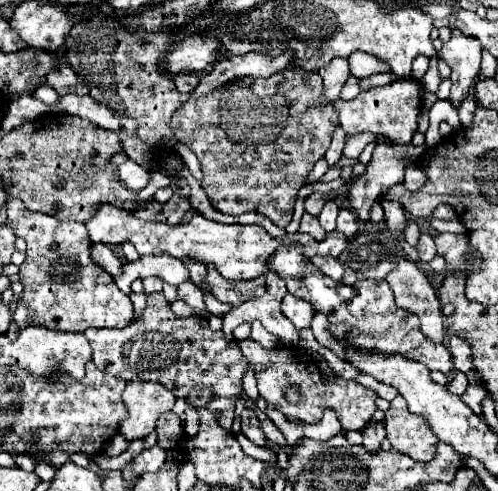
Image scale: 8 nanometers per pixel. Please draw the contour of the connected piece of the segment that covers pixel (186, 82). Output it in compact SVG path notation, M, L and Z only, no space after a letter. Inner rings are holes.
M180 73L180 75L172 77L172 79L174 79L176 89L180 93L192 93L200 83L200 75L196 75L196 73Z

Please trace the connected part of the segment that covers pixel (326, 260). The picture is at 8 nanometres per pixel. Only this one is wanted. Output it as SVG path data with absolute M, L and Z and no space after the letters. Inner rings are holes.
M312 257L310 261L314 263L316 269L320 269L328 277L342 277L344 275L342 263L340 261L334 261L332 257Z

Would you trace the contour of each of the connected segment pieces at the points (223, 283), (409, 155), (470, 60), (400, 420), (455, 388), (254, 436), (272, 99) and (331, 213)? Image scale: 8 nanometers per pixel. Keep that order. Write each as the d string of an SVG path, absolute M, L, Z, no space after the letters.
M208 265L208 273L204 277L204 289L212 293L218 301L238 307L244 301L250 301L264 293L264 277L258 277L254 281L230 281L224 279L212 265Z
M408 143L408 145L376 145L374 155L372 155L370 163L366 165L366 171L360 175L360 179L356 183L350 185L348 203L356 211L356 215L358 215L360 221L370 221L370 209L372 209L374 201L378 199L382 187L390 187L390 185L396 185L396 183L402 183L404 181L406 159L408 161L418 161L426 151L428 151L426 145L416 147L412 143Z
M452 31L452 37L448 43L444 43L442 51L438 53L440 59L444 59L452 69L452 89L448 95L448 101L452 107L458 107L464 97L470 91L470 85L476 81L480 71L480 51L482 45L474 37L466 37L458 31Z
M396 395L386 411L386 435L392 447L400 453L410 455L416 461L434 459L438 439L434 437L428 421L408 411L406 401Z
M458 373L448 385L450 393L454 393L454 395L462 395L466 391L466 387L468 387L468 377L464 373Z
M244 409L240 413L240 419L242 419L242 433L256 445L260 447L268 447L268 439L260 427L260 421L256 417L256 413L252 409Z
M284 69L270 77L242 77L240 83L222 85L206 97L190 95L188 101L174 113L170 129L174 137L188 145L202 167L202 189L216 211L240 215L254 211L266 215L274 225L286 229L292 221L294 201L300 187L306 183L314 163L324 157L330 147L332 133L340 125L338 111L322 93L322 77L304 69Z
M328 201L324 205L320 217L318 217L318 221L320 221L320 225L324 227L326 233L330 233L330 231L336 229L336 217L338 217L338 205L334 201Z

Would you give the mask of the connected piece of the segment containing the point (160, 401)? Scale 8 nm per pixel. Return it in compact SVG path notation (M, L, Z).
M130 381L124 389L124 403L128 417L120 421L118 431L126 441L148 437L156 429L162 413L174 407L176 397L154 381Z

